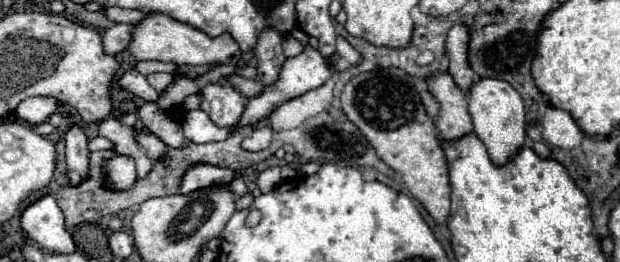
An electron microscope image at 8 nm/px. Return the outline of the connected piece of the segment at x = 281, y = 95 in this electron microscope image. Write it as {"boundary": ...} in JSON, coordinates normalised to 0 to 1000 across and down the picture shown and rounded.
{"boundary":[[[473,111],[469,134],[492,164],[492,195],[489,195],[485,210],[469,218],[469,225],[460,233],[456,271],[453,271],[453,294],[450,294],[450,309],[447,309],[444,324],[427,332],[427,347],[424,347],[418,370],[408,370],[408,378],[398,385],[395,431],[392,431],[392,447],[389,447],[389,477],[411,477],[411,469],[421,462],[424,447],[431,447],[447,401],[453,401],[456,385],[463,385],[463,378],[469,378],[469,370],[479,370],[479,363],[489,363],[489,355],[495,355],[495,347],[502,347],[502,340],[511,340],[515,324],[521,324],[521,317],[531,302],[531,286],[540,271],[537,248],[527,248],[527,240],[524,240],[524,225],[518,218],[515,195],[508,195],[508,187],[502,187],[502,179],[495,172],[495,134],[492,134],[485,111]]]}

